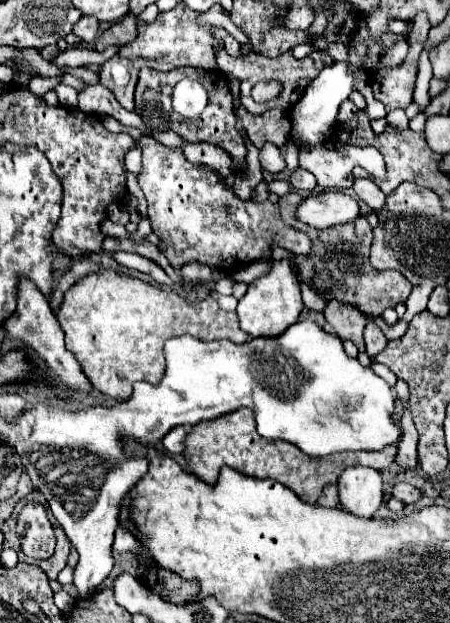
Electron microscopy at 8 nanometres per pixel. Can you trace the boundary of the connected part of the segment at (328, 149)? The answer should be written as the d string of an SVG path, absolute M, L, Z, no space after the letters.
M326 141L324 145L318 145L316 149L300 151L300 167L310 171L316 177L318 185L324 189L350 189L354 183L354 175L352 175L354 167L364 167L368 173L372 173L378 179L384 177L384 165L380 169L376 155L378 153L372 147L364 149L364 147L352 147L342 141Z

